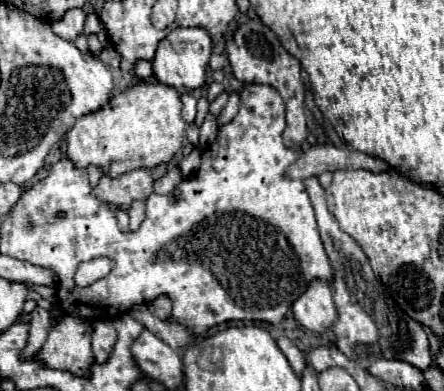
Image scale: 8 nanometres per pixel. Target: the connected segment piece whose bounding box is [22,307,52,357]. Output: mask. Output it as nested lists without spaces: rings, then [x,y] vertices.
[[[36,307],[32,311],[32,321],[30,321],[30,339],[28,339],[28,345],[26,345],[22,355],[32,357],[34,351],[38,351],[46,343],[46,337],[48,337],[50,329],[52,329],[50,313],[42,307]]]

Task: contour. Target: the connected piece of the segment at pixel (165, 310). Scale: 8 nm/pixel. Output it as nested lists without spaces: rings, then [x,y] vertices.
[[[160,295],[160,299],[154,299],[152,303],[148,303],[148,309],[154,317],[158,319],[166,319],[172,311],[172,301],[168,299],[168,295]]]

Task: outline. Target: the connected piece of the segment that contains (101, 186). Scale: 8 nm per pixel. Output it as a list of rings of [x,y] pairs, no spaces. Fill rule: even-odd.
[[[138,169],[138,171],[128,171],[120,177],[108,177],[102,175],[98,185],[92,187],[92,193],[100,201],[108,201],[114,209],[128,211],[132,201],[140,199],[146,201],[154,191],[154,179],[150,169]]]

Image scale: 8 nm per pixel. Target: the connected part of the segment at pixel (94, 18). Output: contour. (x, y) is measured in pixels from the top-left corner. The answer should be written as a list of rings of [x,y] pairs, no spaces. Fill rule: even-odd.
[[[90,13],[86,17],[86,23],[84,23],[84,35],[90,35],[90,33],[100,33],[104,29],[104,25],[100,23],[100,17],[96,13]]]

